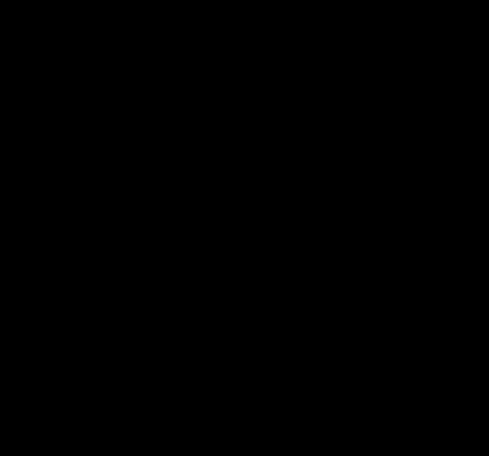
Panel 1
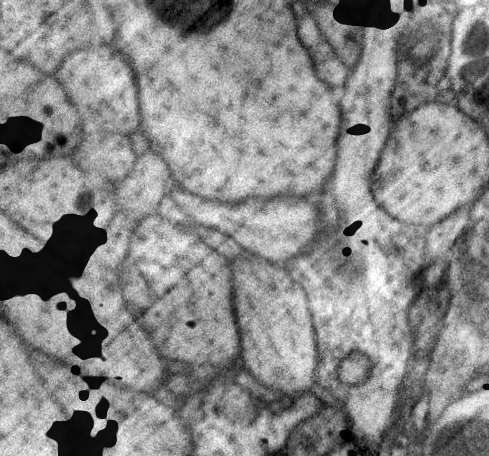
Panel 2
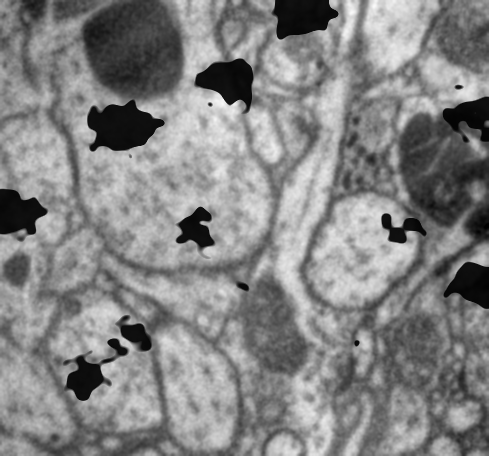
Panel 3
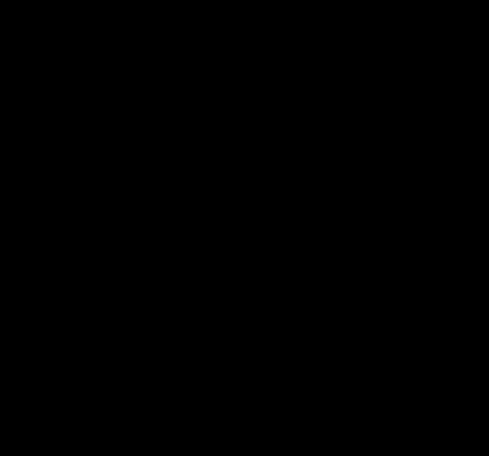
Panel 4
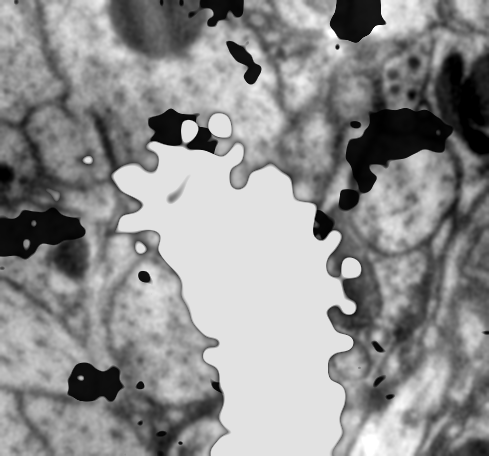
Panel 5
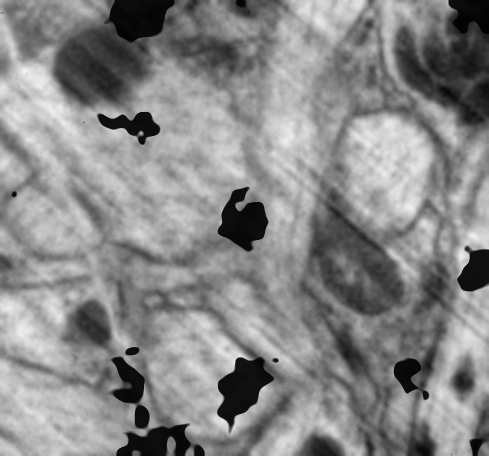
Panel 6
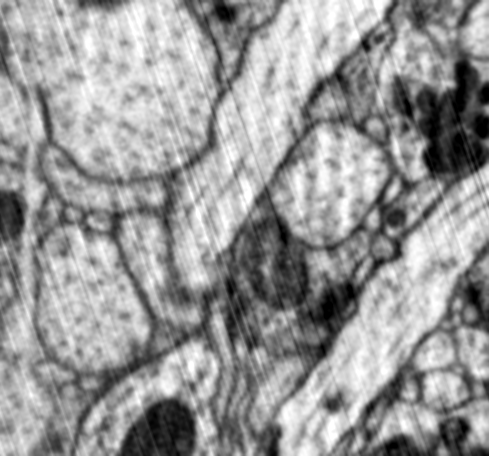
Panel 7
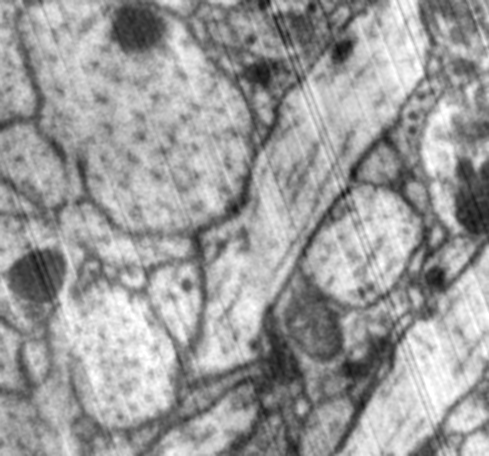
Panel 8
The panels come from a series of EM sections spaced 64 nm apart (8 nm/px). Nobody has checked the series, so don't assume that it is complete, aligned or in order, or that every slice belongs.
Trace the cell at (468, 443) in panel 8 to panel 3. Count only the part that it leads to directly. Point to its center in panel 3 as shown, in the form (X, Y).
(448, 451)

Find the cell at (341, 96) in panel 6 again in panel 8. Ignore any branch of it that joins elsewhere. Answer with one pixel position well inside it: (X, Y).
(382, 166)

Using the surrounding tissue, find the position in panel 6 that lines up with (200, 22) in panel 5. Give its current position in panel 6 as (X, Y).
(147, 63)

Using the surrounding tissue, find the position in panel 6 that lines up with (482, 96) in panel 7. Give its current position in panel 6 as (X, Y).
(488, 38)

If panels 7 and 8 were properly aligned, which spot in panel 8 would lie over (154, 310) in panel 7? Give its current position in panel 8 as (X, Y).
(193, 368)

